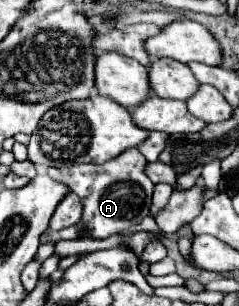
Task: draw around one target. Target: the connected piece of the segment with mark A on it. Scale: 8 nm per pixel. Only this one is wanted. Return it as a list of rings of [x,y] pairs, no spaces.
[[[129,148],[105,164],[65,164],[61,168],[47,168],[47,176],[67,184],[71,192],[81,196],[81,222],[85,224],[83,236],[107,238],[111,234],[119,234],[131,226],[141,224],[141,220],[149,214],[153,182],[145,174],[145,166],[147,160],[143,158],[143,154],[137,148]]]

